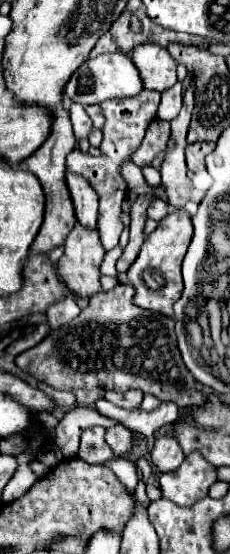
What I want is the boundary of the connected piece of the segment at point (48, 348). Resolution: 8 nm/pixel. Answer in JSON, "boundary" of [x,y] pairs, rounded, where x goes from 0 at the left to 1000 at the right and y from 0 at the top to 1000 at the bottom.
{"boundary":[[[513,513],[478,527],[426,527],[383,542],[383,549],[313,581],[270,585],[261,592],[226,592],[217,603],[174,621],[96,635],[70,646],[70,661],[243,704],[296,704],[330,711],[330,726],[357,733],[400,733],[470,704],[548,708],[574,700],[652,708],[687,722],[748,722],[774,729],[774,736],[870,733],[887,726],[887,715],[861,690],[835,686],[826,671],[800,664],[800,653],[783,646],[757,603],[757,578],[713,567],[600,556],[574,545],[574,534],[583,520],[565,513],[557,516]]]}

